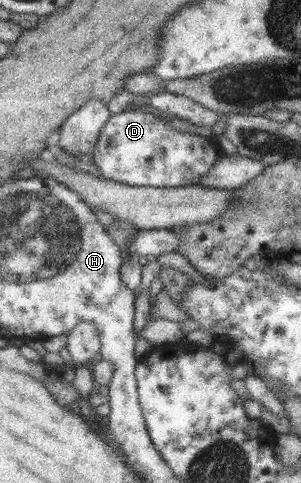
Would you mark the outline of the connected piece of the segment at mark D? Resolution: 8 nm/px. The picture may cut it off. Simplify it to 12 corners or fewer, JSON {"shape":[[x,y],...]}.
{"shape":[[122,110],[91,162],[132,186],[197,183],[223,155],[200,134]]}

